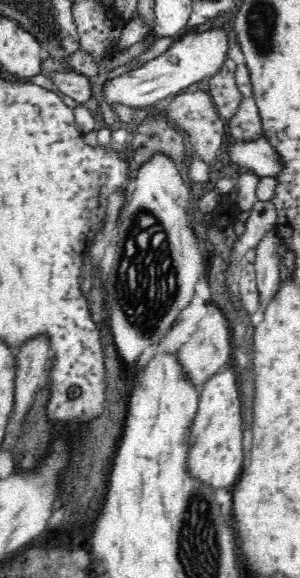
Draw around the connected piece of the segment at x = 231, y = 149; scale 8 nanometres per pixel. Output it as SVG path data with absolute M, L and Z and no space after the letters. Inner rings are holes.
M266 137L256 141L235 140L228 147L228 155L236 169L254 170L260 177L278 180L284 171L282 156Z

